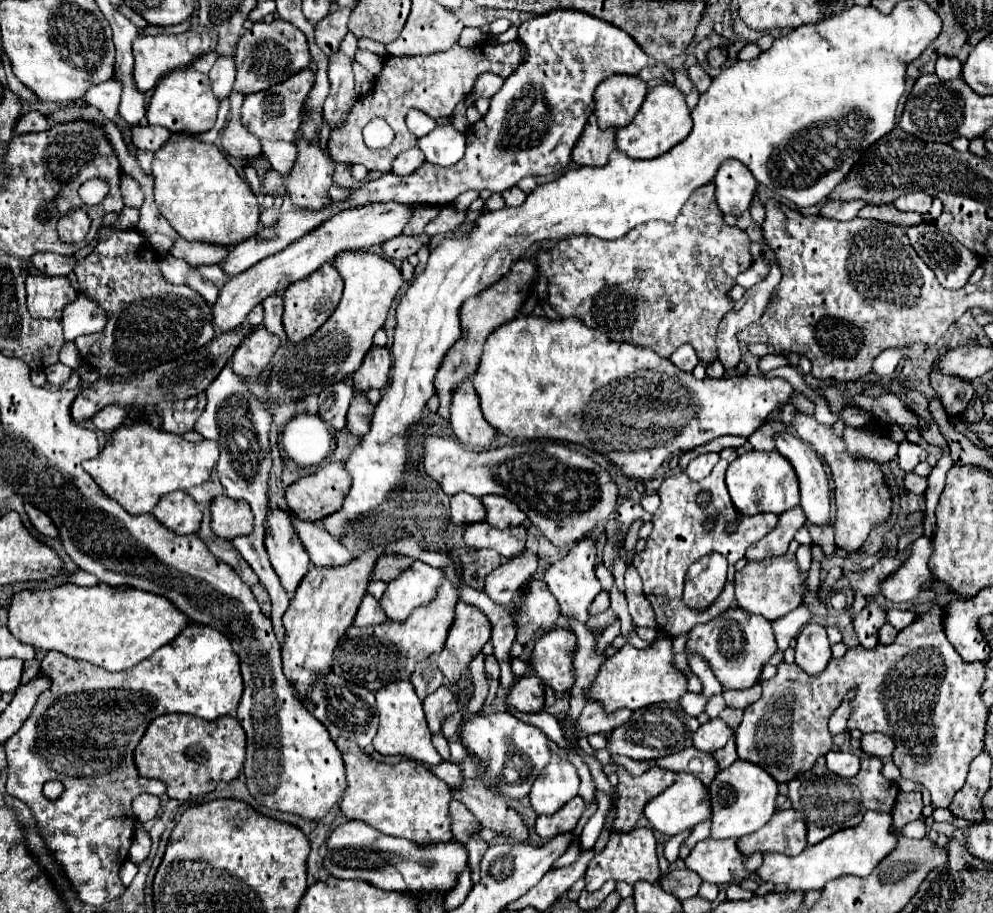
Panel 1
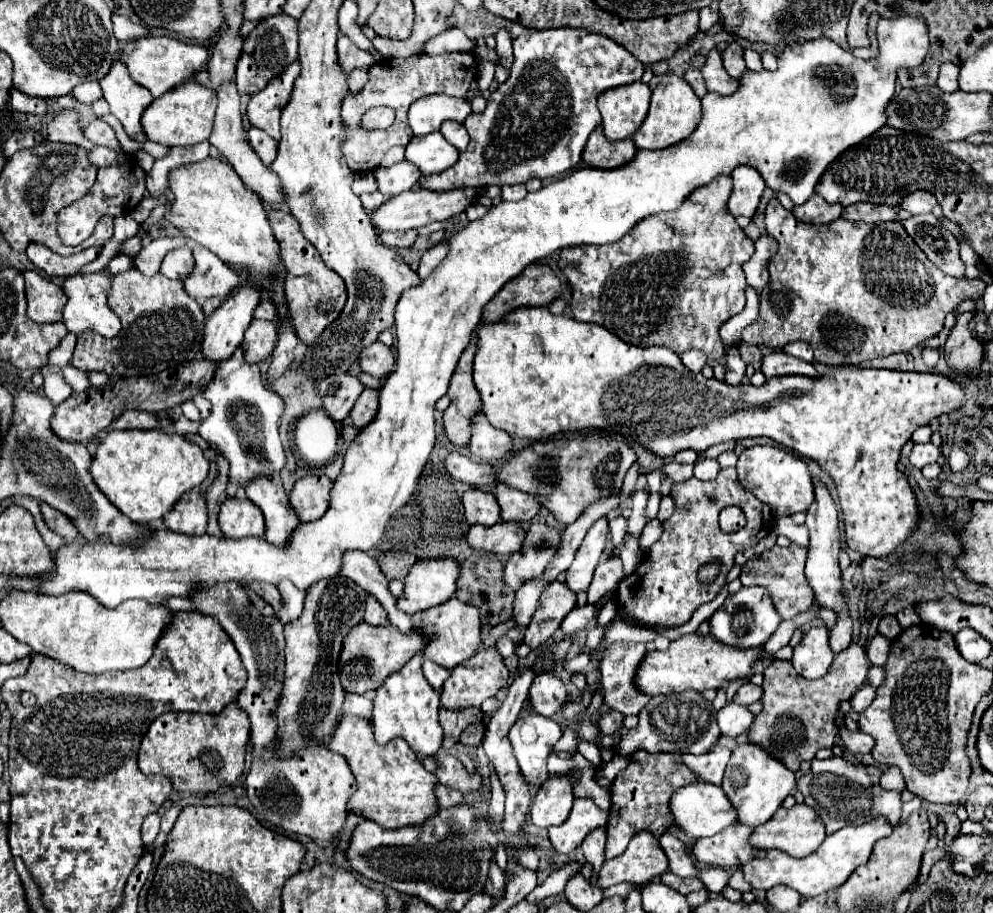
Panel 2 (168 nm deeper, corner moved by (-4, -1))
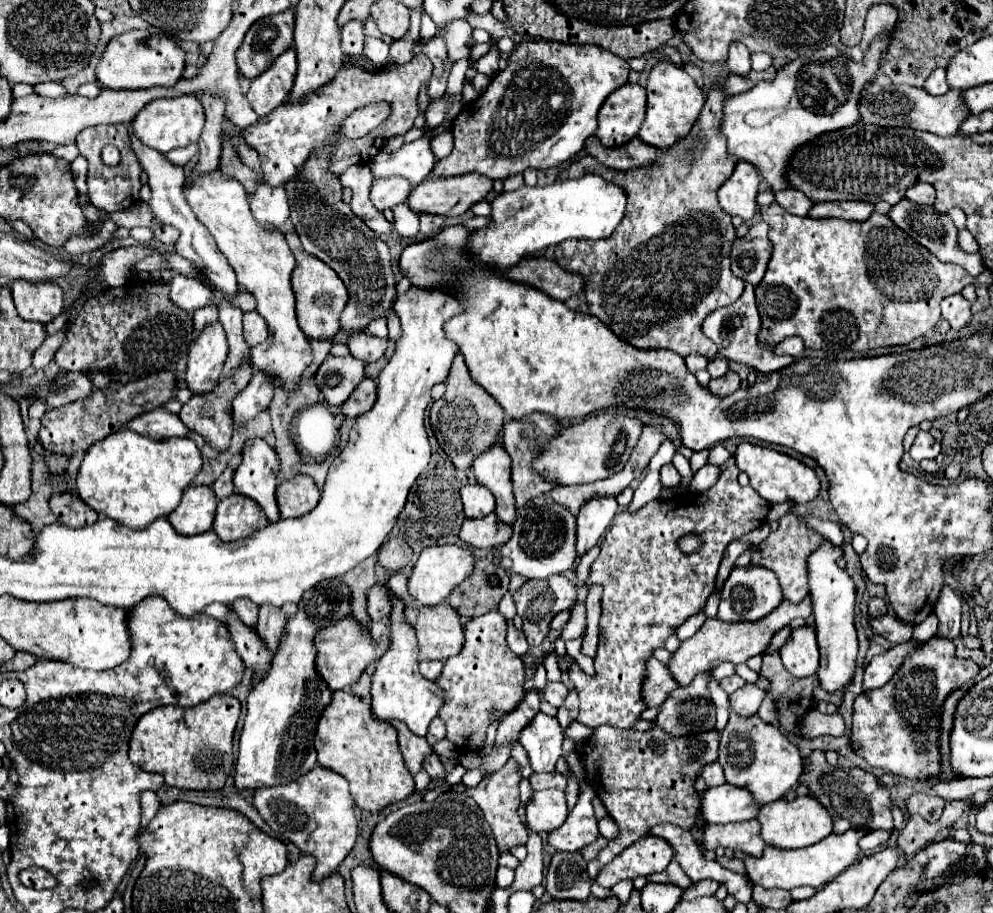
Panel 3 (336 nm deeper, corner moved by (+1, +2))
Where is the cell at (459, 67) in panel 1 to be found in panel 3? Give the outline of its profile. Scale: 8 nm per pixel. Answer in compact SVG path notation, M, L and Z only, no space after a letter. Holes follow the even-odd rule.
M419 54L405 66L383 66L373 74L363 72L355 66L341 66L337 76L329 84L323 84L319 90L299 100L283 102L269 116L259 118L257 124L239 132L241 140L257 150L261 160L261 176L257 176L249 166L239 160L239 154L229 142L229 136L223 136L221 144L221 174L225 178L235 178L245 188L247 196L251 196L255 194L257 184L269 184L277 188L297 178L309 156L325 142L333 142L335 146L335 152L329 158L329 172L341 174L353 164L367 164L367 160L371 160L381 150L381 142L389 140L391 136L405 134L413 128L413 120L417 116L417 90L421 88L421 84L429 82L431 70L433 64L425 54ZM373 102L387 102L391 106L389 118L365 136L357 140L347 140L347 144L339 144L339 126L343 124L343 120L353 110L359 110Z

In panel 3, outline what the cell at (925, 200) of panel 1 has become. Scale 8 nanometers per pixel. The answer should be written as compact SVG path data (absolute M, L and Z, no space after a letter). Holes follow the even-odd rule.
M917 182L911 188L907 188L905 198L913 200L917 204L933 204L935 202L935 188L927 182Z

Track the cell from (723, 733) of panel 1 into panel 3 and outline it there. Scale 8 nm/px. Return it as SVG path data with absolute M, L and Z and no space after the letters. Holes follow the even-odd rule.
M749 682L743 688L739 688L735 694L729 696L733 710L741 712L741 716L757 714L763 698L765 698L765 690L757 688L757 684L749 684Z

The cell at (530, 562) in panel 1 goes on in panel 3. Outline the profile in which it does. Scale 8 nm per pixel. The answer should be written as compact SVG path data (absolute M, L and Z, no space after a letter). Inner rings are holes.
M555 502L527 504L517 512L513 536L503 546L501 556L513 562L511 572L515 574L521 574L525 578L549 578L553 574L565 574L577 564L579 556L575 544L577 544L575 516L565 506Z

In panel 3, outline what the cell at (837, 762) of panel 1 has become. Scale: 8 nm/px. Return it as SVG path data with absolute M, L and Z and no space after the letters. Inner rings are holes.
M729 710L729 722L721 732L721 748L719 748L719 764L725 770L725 778L729 784L739 788L749 788L761 804L775 802L783 798L789 790L793 790L803 774L803 756L797 744L791 742L787 734L779 728L763 722L757 714L755 716L739 716L737 712Z

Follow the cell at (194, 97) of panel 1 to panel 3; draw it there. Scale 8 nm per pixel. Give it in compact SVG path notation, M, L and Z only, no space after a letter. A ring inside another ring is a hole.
M179 96L179 98L159 98L149 102L131 122L131 130L141 144L167 154L173 148L183 148L197 142L201 128L205 124L205 114L197 96Z

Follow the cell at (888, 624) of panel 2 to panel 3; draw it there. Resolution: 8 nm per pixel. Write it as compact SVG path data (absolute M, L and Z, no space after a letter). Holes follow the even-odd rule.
M871 598L869 604L867 604L867 608L869 608L869 616L871 616L871 618L887 614L887 604L885 604L883 598Z

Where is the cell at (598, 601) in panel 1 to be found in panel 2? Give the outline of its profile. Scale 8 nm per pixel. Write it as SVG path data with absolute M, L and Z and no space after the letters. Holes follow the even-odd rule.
M586 605L586 607L580 607L580 609L572 609L566 619L562 621L562 631L566 635L572 635L572 633L578 633L582 631L590 621L594 621L598 617L598 605Z

